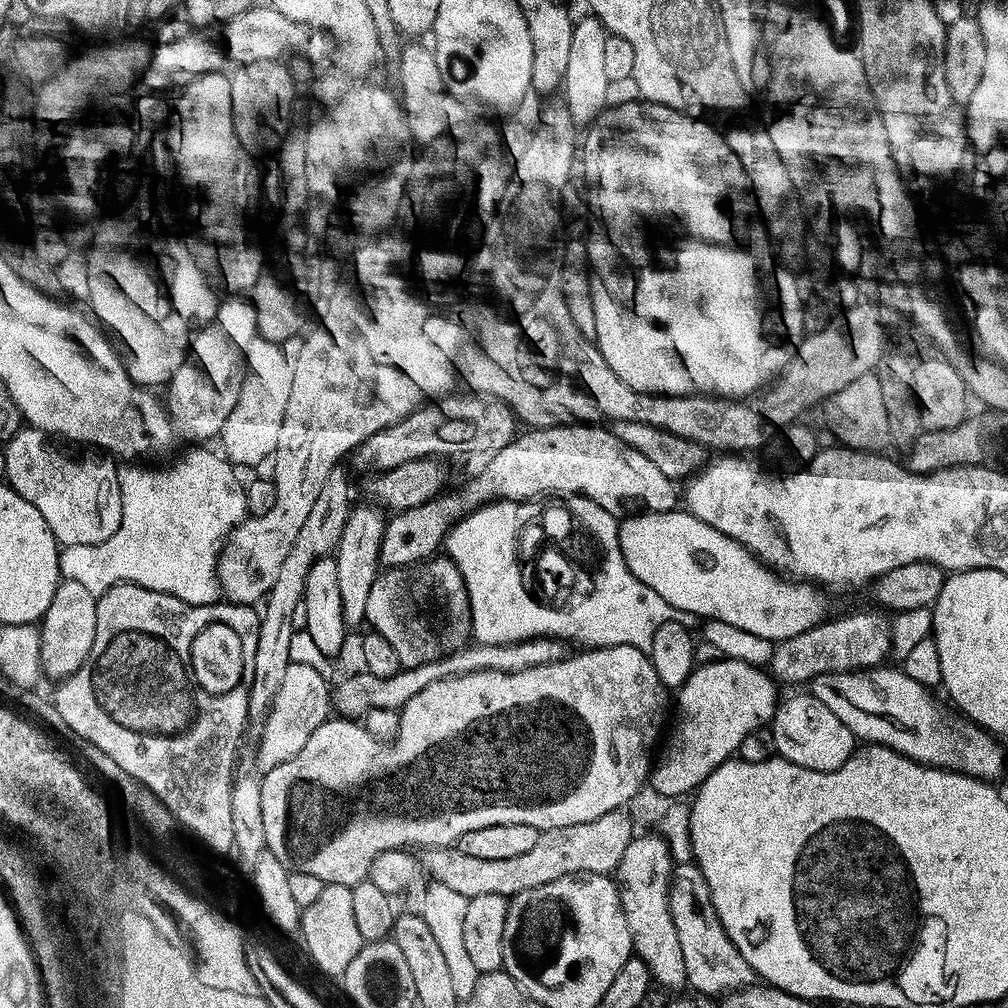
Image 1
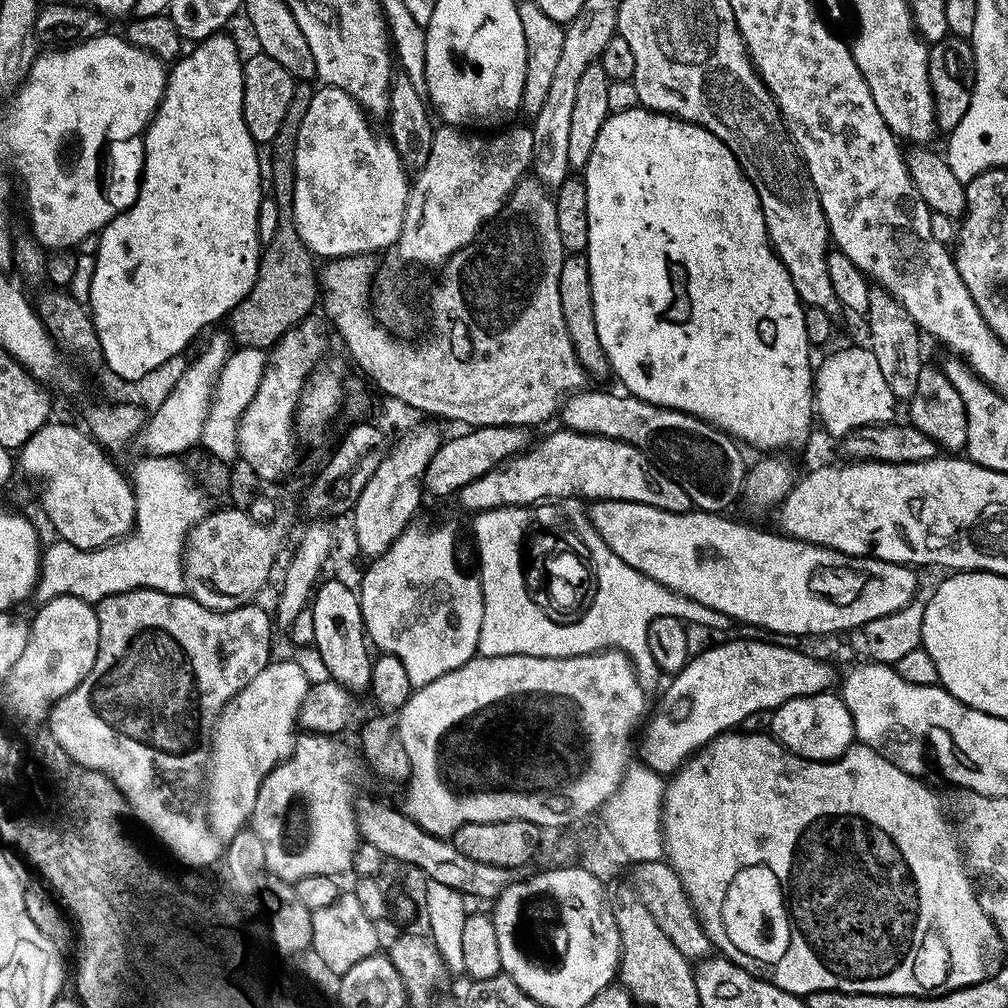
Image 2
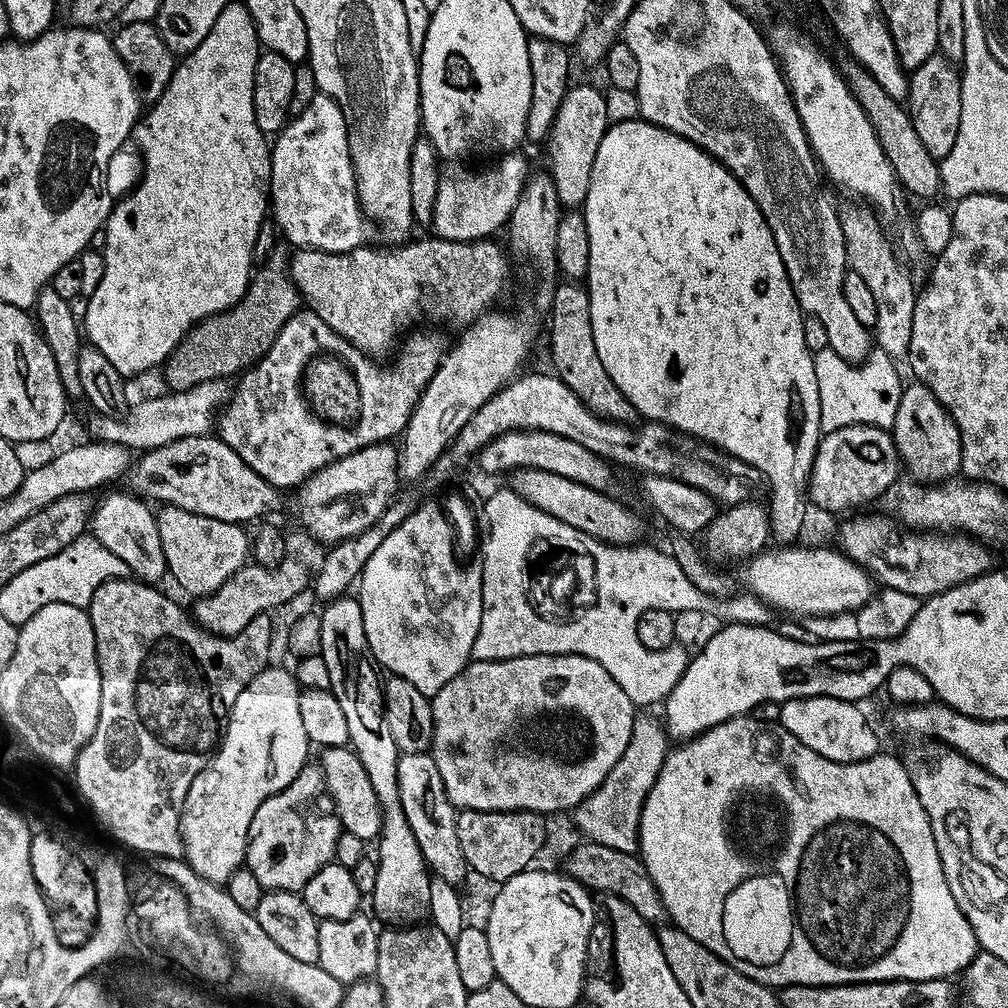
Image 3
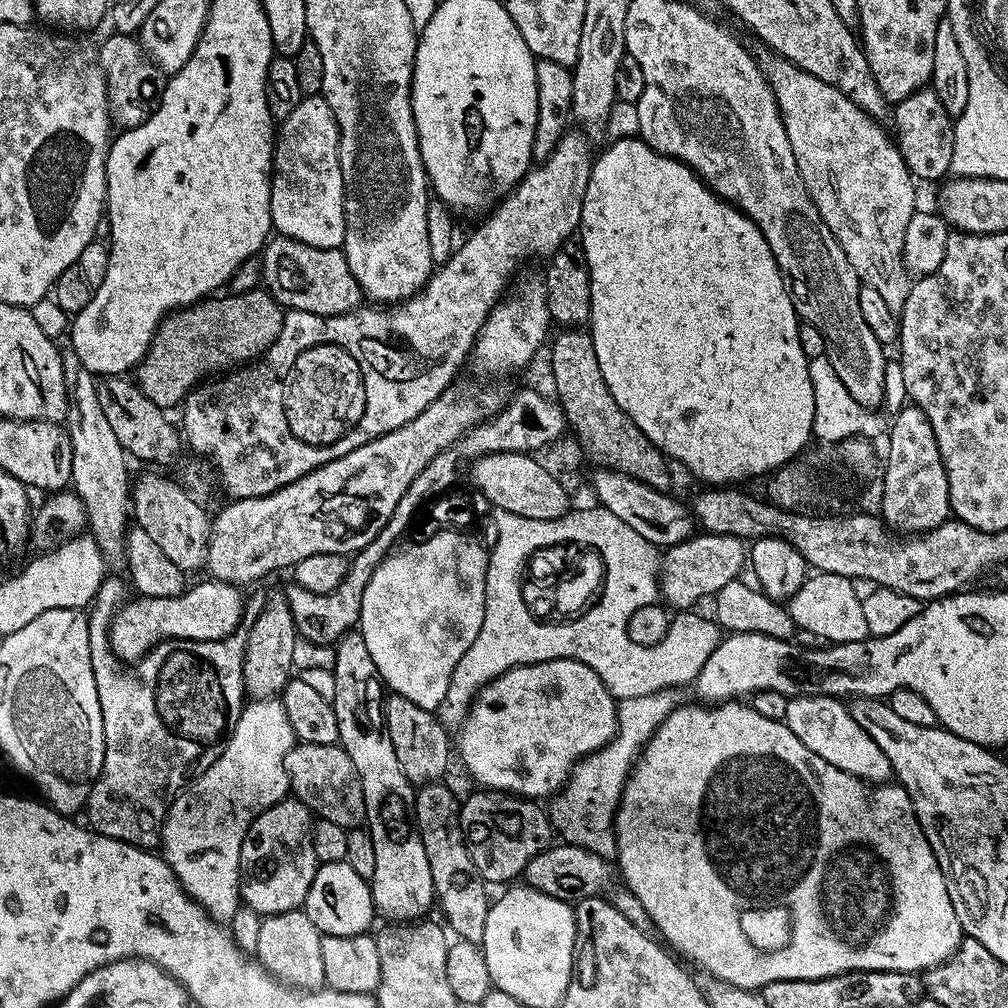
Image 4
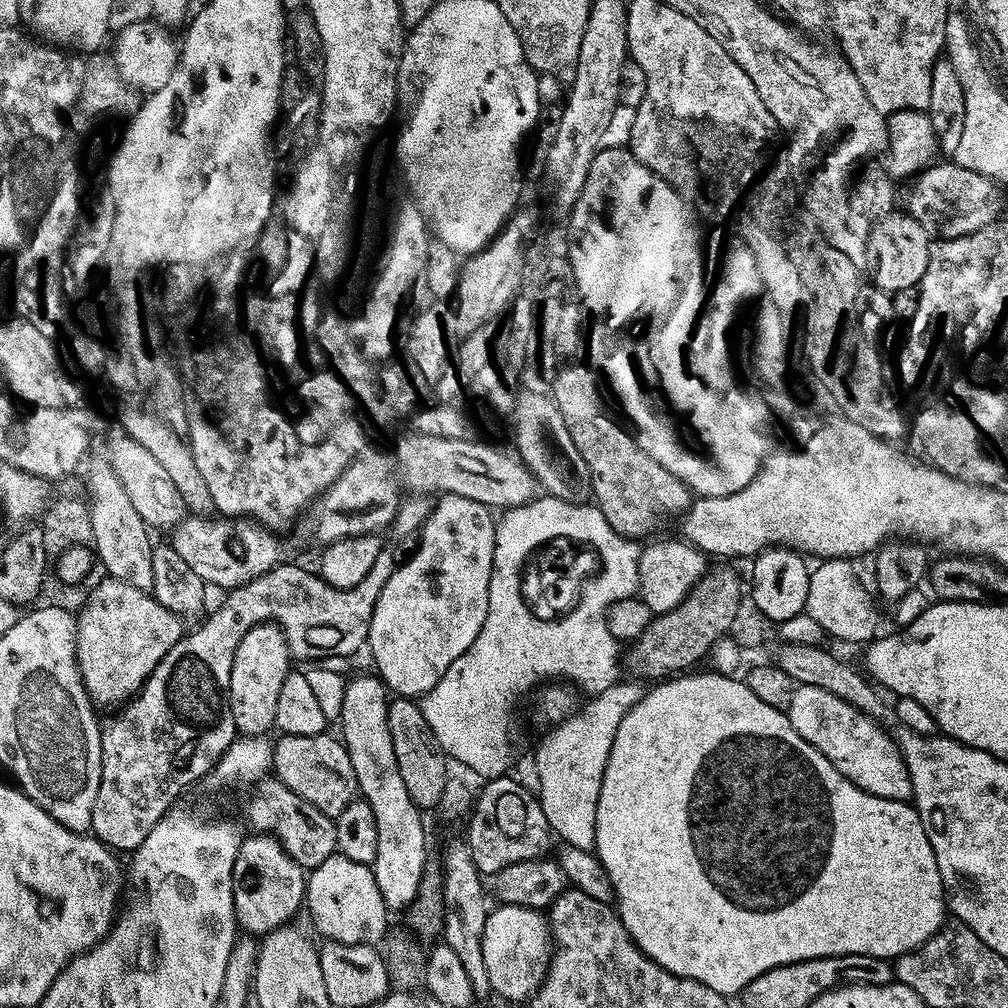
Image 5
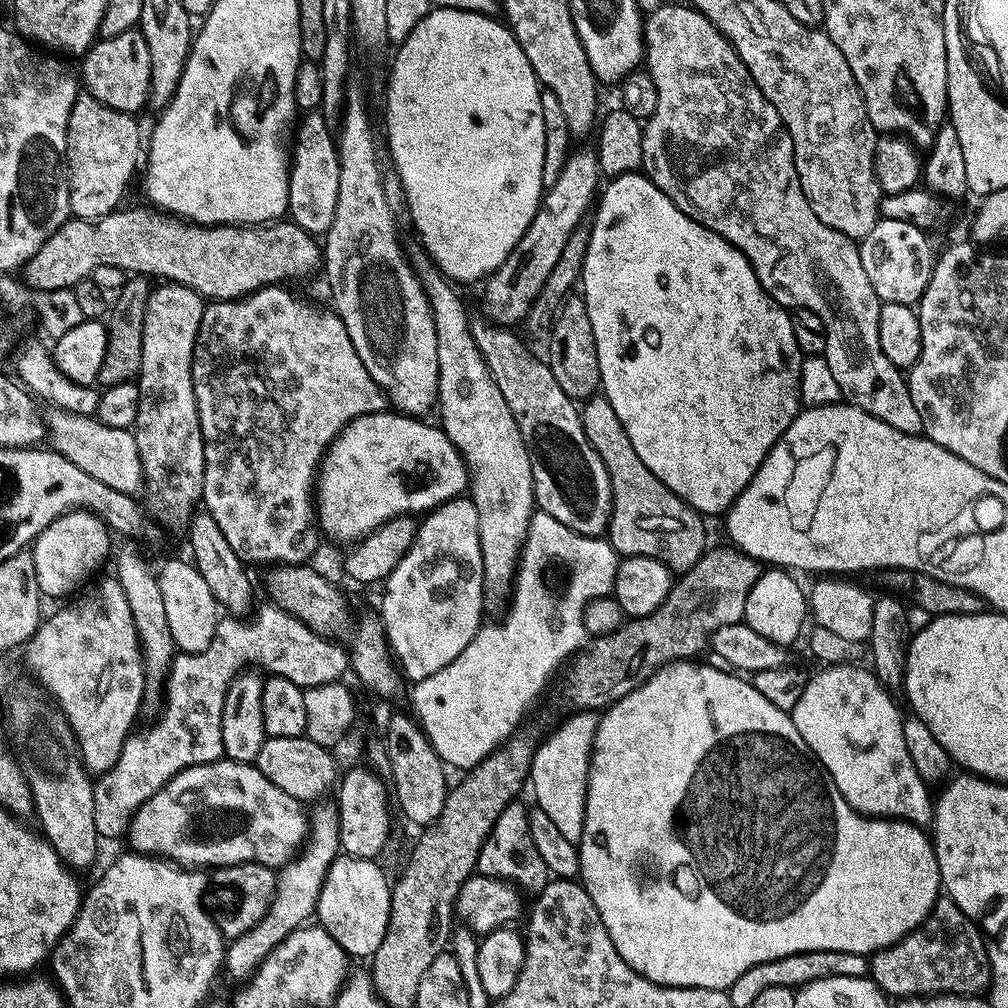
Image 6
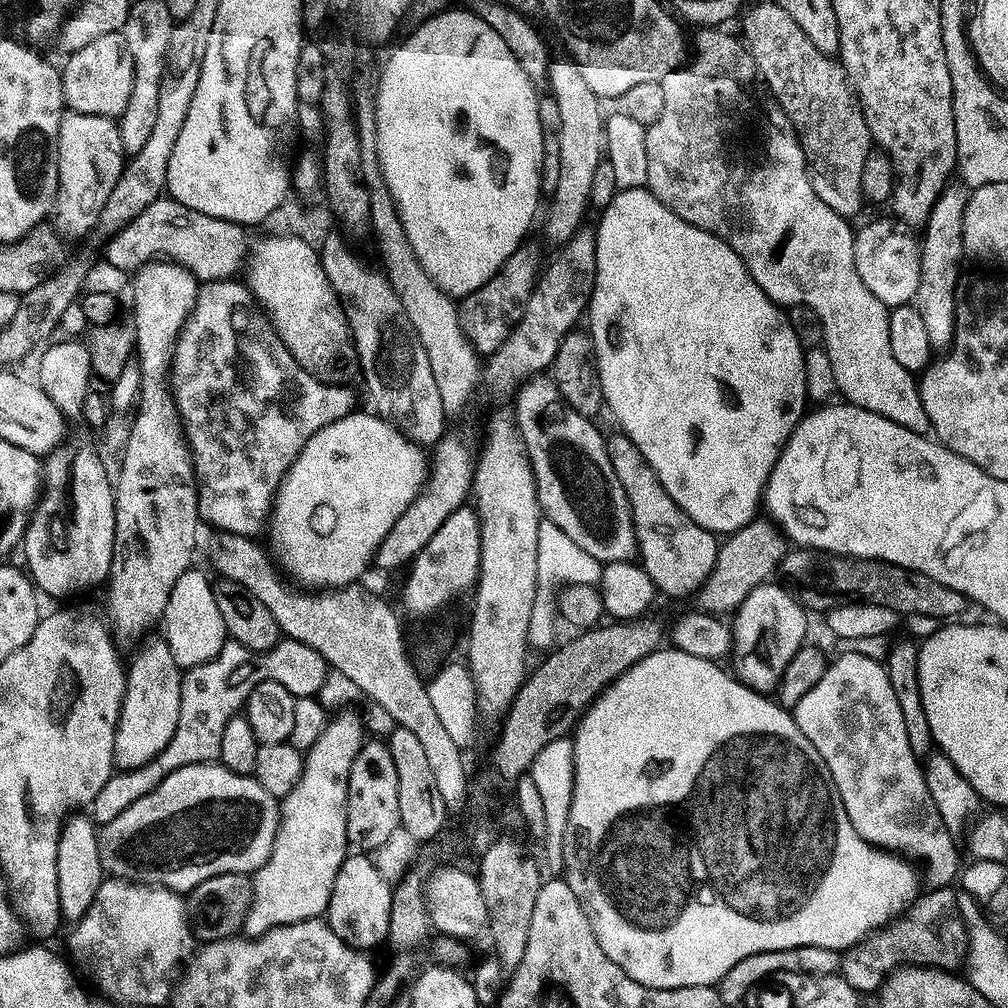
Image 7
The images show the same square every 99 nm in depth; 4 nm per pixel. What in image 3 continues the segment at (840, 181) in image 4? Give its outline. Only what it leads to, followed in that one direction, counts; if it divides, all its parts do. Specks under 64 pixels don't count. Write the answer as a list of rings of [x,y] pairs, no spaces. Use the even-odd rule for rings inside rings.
[[[864,206],[843,209],[840,212],[840,225],[844,245],[848,251],[849,269],[856,272],[858,278],[866,282],[866,286],[870,286],[870,294],[874,294],[874,306],[878,306],[878,318],[874,329],[875,347],[893,358],[907,357],[910,326],[914,326],[914,306],[918,292],[915,287],[912,289],[912,280],[908,277],[907,270],[900,268],[900,260],[896,257],[897,249],[893,241],[891,239],[888,241],[884,237],[885,229],[875,211]]]

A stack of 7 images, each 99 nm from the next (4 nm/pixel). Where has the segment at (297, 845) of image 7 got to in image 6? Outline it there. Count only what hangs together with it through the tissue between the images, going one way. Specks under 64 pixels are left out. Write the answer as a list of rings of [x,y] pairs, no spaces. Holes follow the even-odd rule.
[[[319,803],[311,813],[309,821],[309,835],[299,855],[289,864],[285,864],[279,871],[276,881],[275,897],[272,899],[270,910],[246,934],[233,937],[225,949],[225,973],[243,982],[251,976],[257,965],[268,956],[274,946],[280,944],[293,932],[311,919],[315,913],[318,894],[324,885],[325,874],[329,866],[341,855],[340,835],[338,834],[338,810],[335,803]]]

